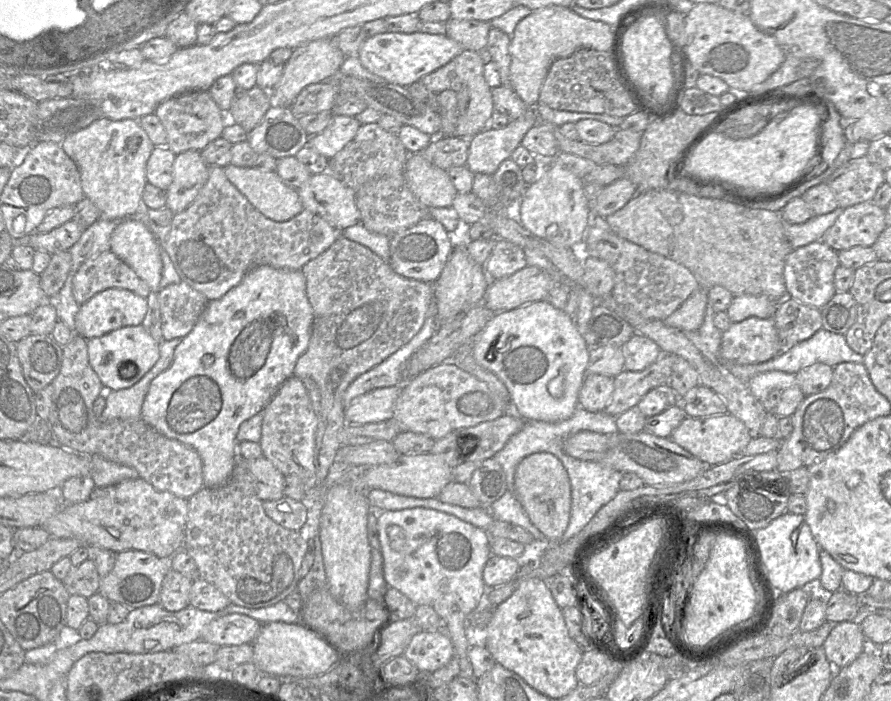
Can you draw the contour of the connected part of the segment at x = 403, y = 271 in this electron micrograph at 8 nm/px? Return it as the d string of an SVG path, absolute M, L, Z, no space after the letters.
M428 216L410 228L390 236L388 263L401 276L426 283L434 283L440 276L455 245L456 240L452 233L447 232L440 222Z

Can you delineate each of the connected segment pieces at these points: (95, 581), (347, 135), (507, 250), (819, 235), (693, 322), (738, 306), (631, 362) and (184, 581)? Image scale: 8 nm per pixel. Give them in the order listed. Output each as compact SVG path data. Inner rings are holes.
M87 559L72 567L62 582L70 595L80 595L88 599L99 591L100 577L94 562Z
M333 115L324 131L310 137L308 145L330 159L355 137L361 125L355 116Z
M496 239L484 269L491 280L498 280L526 266L526 256L520 246L508 240Z
M837 207L828 214L813 216L801 224L784 221L784 233L792 248L797 249L815 241L822 241L826 231L835 223L844 210L841 207Z
M699 287L663 322L685 331L698 331L703 324L708 303L708 291Z
M742 295L733 297L726 312L731 322L738 323L749 317L773 318L777 306L765 295Z
M635 332L621 348L624 370L627 371L642 371L663 354L656 342L638 332Z
M172 569L169 570L162 582L158 604L172 612L188 607L192 582L183 574Z

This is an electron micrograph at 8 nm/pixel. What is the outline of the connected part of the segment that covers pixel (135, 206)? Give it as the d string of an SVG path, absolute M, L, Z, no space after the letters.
M101 117L88 127L68 135L62 142L64 152L76 163L81 177L84 197L90 199L98 208L100 218L124 220L133 216L139 209L146 180L146 164L155 148L138 120L111 120Z

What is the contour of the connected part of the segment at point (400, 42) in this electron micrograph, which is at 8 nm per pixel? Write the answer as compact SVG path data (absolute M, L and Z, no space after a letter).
M383 32L367 37L357 56L361 64L370 72L390 83L408 87L447 64L463 50L465 49L458 42L446 34Z

